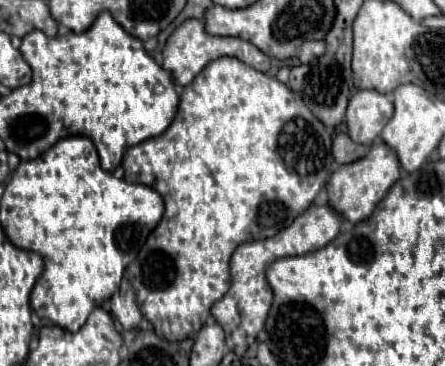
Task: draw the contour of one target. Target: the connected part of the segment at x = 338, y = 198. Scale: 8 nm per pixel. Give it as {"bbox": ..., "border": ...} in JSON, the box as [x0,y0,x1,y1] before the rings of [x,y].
{"bbox":[327,142,399,224],"border":[[[379,142],[377,146],[373,146],[369,150],[367,156],[351,162],[351,164],[343,164],[339,170],[335,170],[331,174],[331,178],[327,182],[329,206],[333,210],[337,210],[343,218],[347,218],[349,222],[353,222],[353,224],[361,222],[367,216],[371,216],[371,212],[375,210],[379,200],[383,200],[383,196],[387,194],[391,184],[395,184],[395,180],[399,180],[399,160],[387,144]]]}

